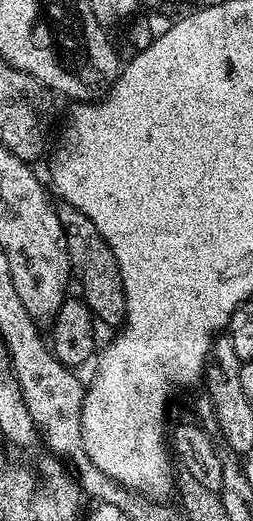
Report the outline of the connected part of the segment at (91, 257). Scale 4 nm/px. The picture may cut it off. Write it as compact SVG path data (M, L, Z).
M62 202L57 205L57 209L68 246L70 271L76 284L82 287L80 299L89 306L101 323L103 320L106 324L114 324L113 326L121 325L126 318L126 299L120 278L120 266L116 262L114 251L108 246L108 242L104 242L100 230L92 226L90 219L84 218L84 214L80 214L72 205Z

